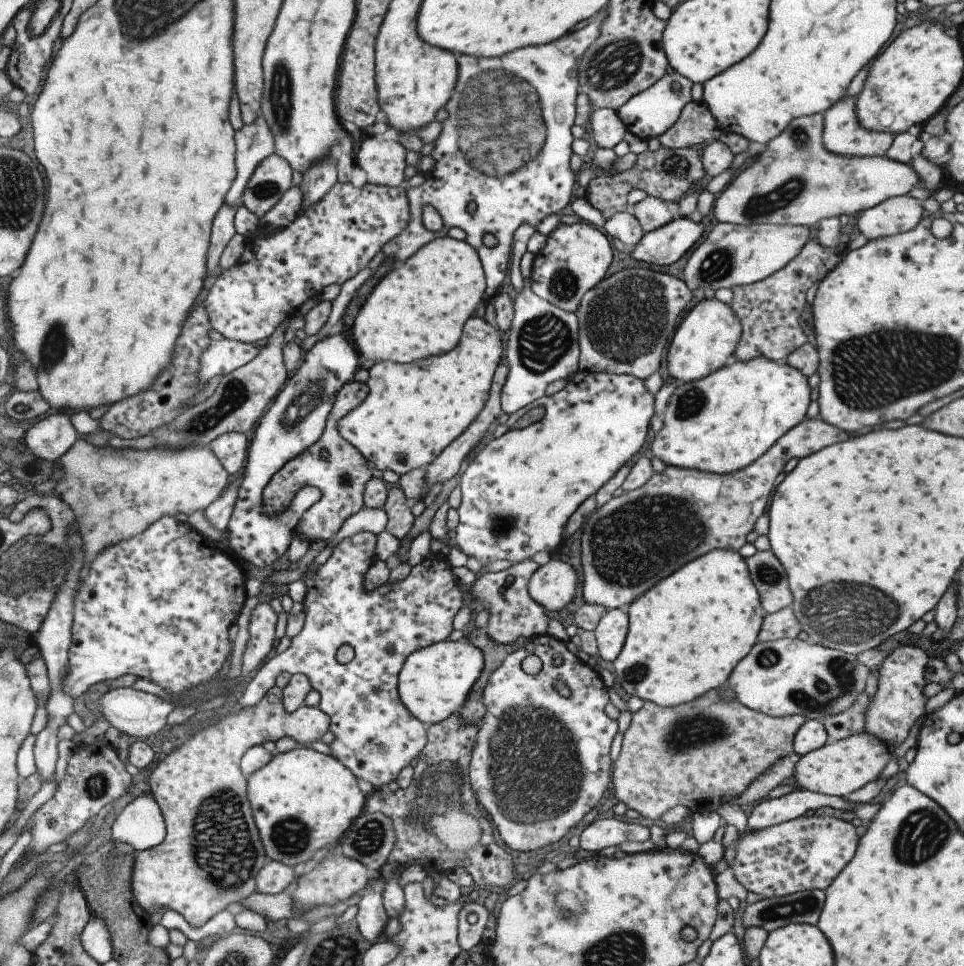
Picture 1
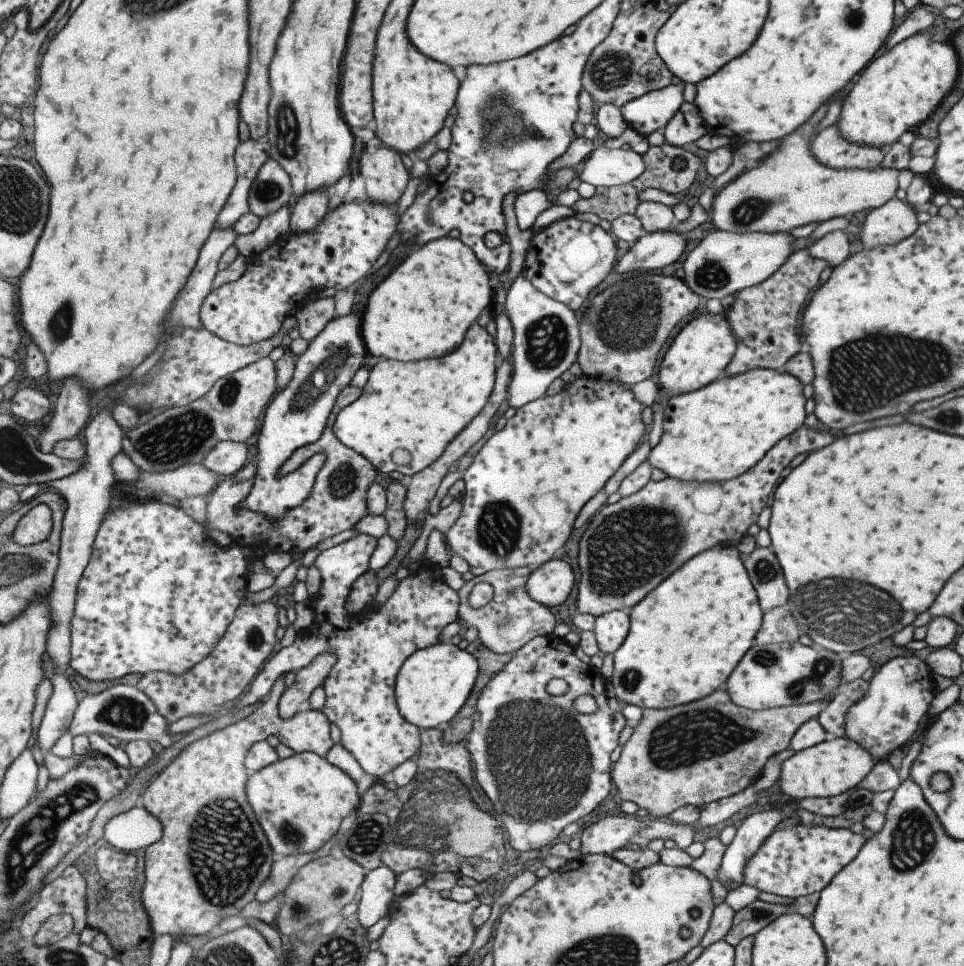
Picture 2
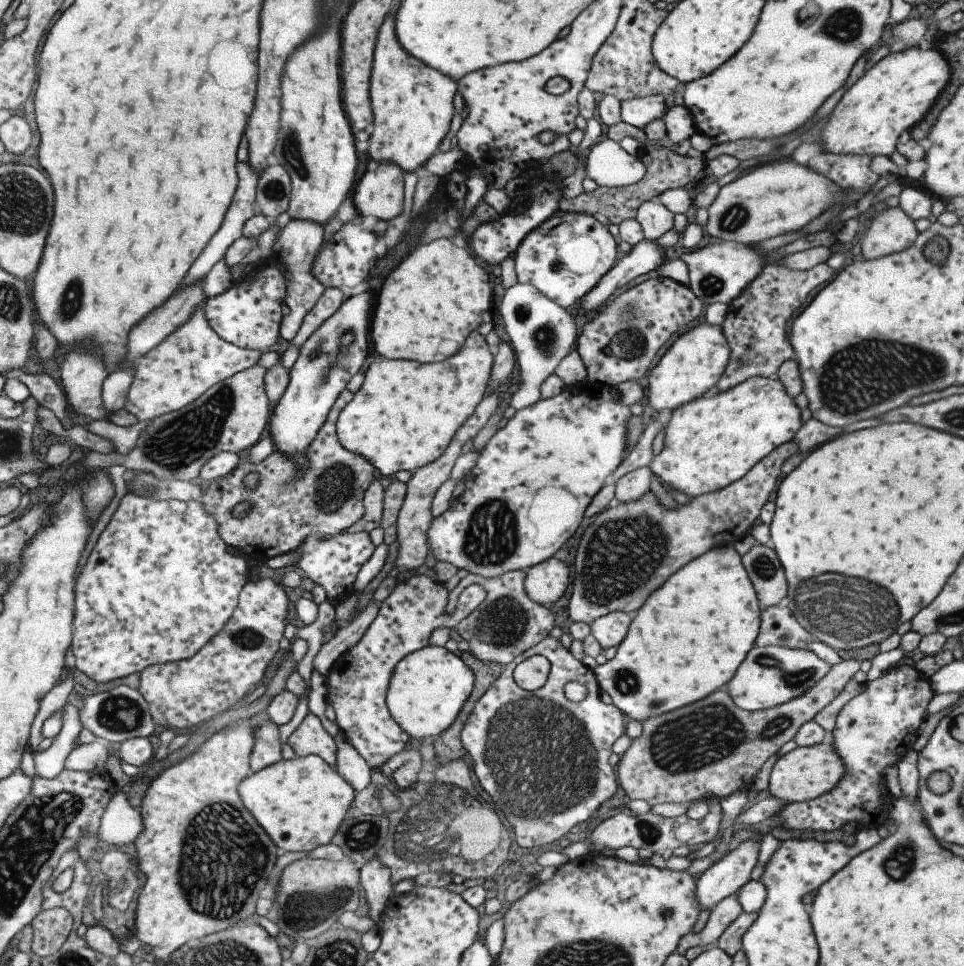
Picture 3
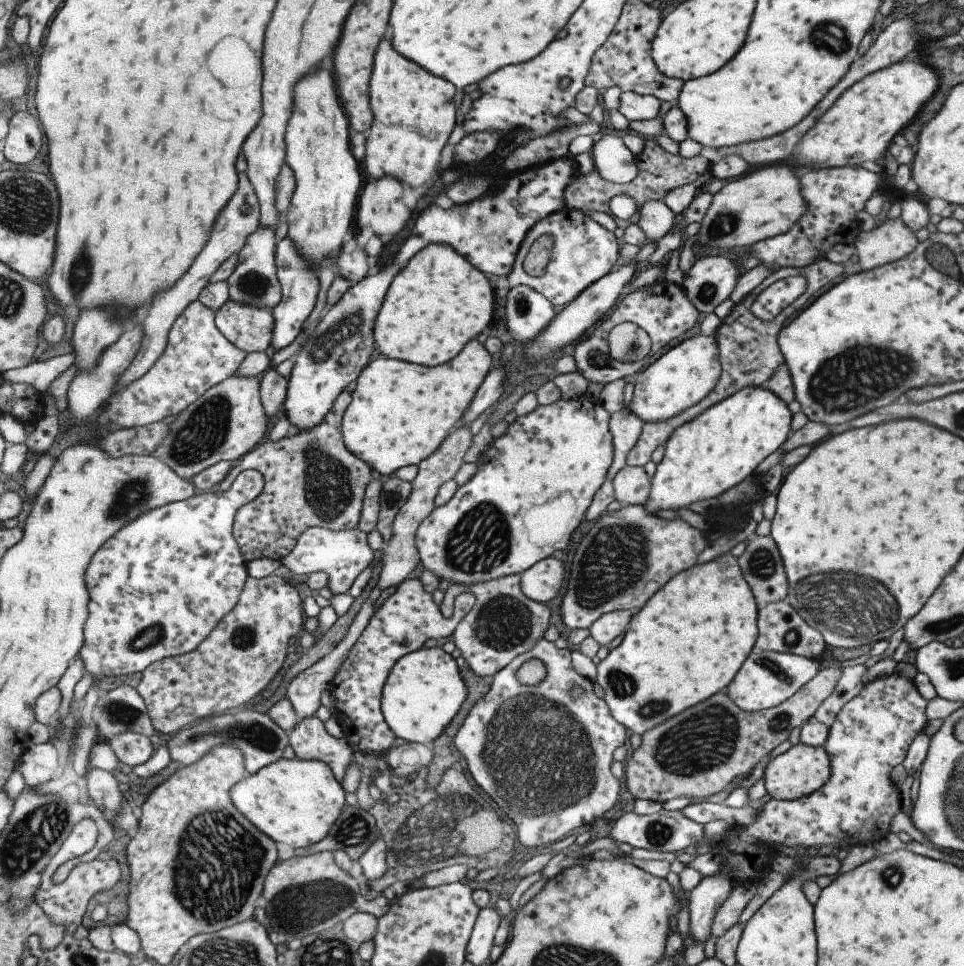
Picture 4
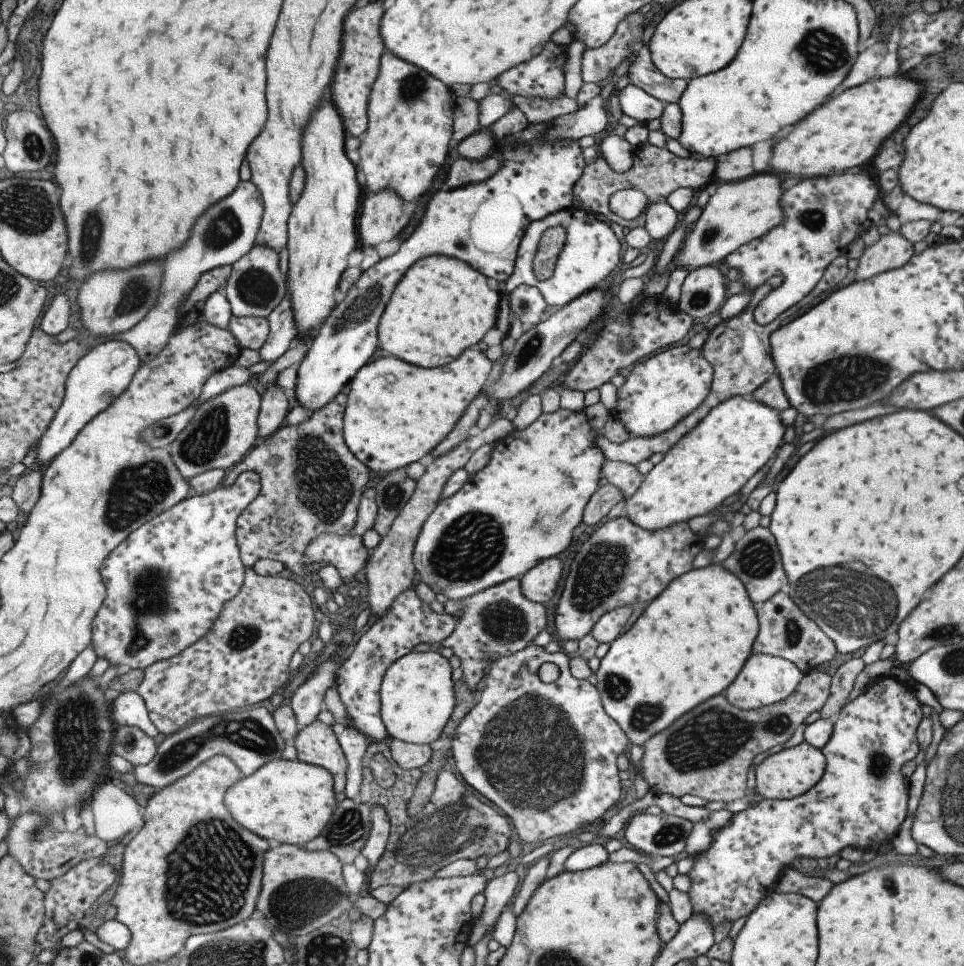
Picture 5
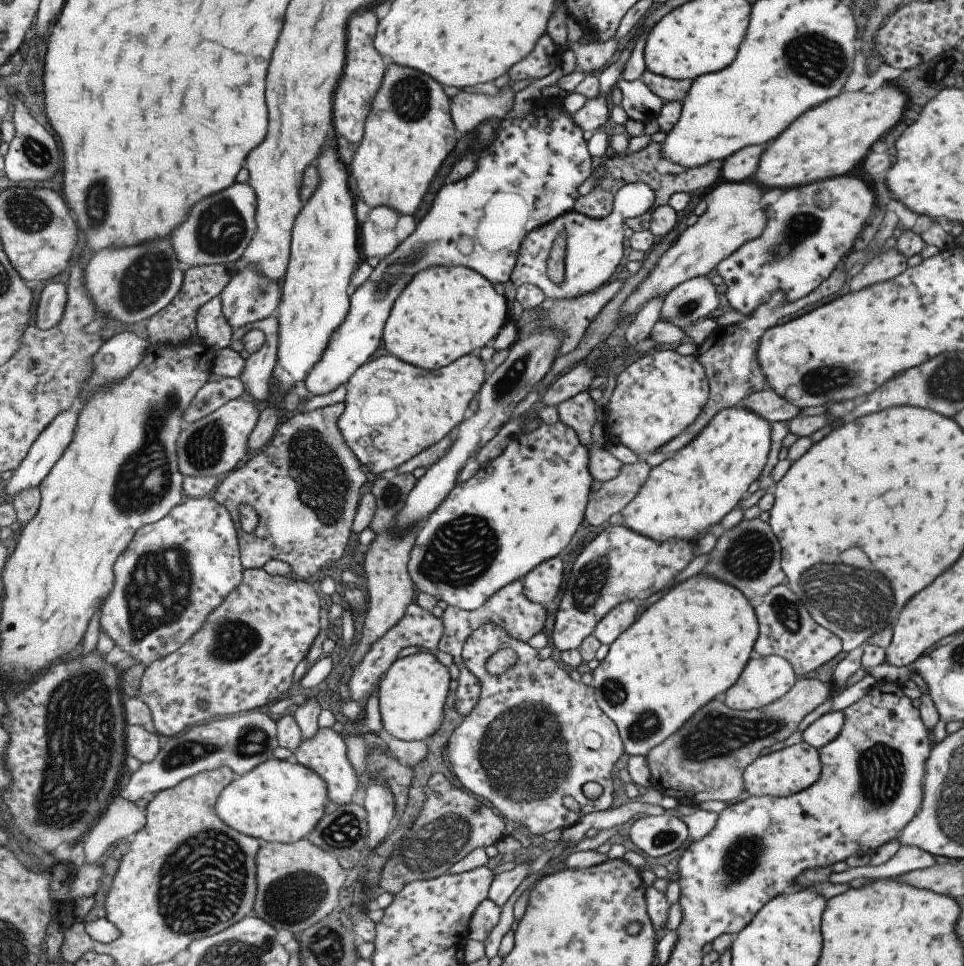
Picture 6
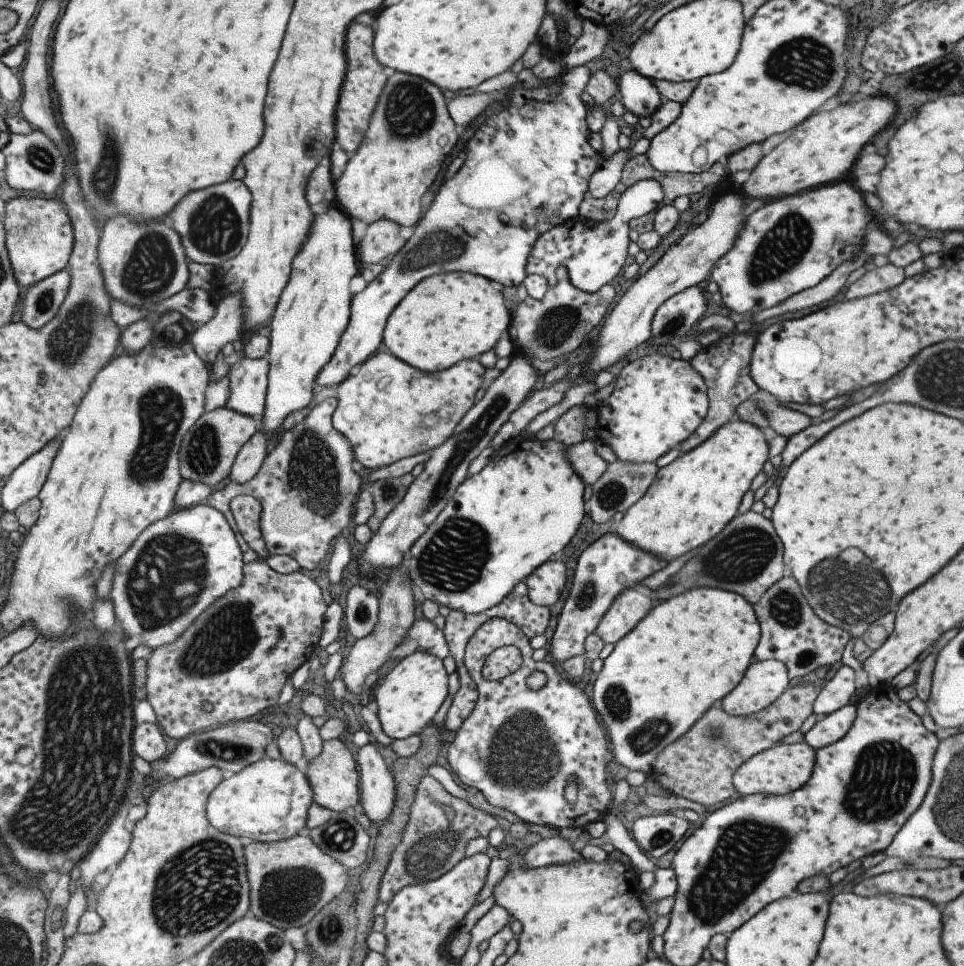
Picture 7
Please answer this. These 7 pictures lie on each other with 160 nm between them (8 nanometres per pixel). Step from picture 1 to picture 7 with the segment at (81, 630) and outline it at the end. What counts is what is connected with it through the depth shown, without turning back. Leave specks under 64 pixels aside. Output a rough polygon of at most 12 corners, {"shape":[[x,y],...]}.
{"shape":[[177,508],[114,566],[124,637],[175,642],[245,566],[223,512]]}

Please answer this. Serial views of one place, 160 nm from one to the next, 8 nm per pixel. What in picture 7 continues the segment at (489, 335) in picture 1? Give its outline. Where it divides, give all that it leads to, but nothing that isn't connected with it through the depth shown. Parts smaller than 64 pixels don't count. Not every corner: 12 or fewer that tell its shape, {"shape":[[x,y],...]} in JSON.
{"shape":[[387,352],[338,385],[334,425],[373,471],[454,435],[485,384]]}

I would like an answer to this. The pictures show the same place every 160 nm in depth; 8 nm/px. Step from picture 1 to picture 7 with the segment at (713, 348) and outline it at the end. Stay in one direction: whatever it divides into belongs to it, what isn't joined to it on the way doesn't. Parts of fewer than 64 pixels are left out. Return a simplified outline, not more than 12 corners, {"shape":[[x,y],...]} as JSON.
{"shape":[[627,361],[595,406],[595,440],[653,463],[699,426],[689,361]]}

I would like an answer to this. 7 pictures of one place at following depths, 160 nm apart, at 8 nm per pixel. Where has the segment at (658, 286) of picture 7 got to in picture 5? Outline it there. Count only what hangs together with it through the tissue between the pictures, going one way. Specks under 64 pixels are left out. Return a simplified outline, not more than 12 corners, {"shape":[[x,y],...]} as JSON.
{"shape":[[782,177],[715,183],[674,268],[723,261],[784,221]]}

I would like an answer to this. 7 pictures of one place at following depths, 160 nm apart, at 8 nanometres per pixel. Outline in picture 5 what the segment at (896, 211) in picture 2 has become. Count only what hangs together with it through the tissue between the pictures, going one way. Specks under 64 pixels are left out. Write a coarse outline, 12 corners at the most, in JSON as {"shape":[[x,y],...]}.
{"shape":[[889,231],[865,246],[855,281],[899,268],[913,245]]}

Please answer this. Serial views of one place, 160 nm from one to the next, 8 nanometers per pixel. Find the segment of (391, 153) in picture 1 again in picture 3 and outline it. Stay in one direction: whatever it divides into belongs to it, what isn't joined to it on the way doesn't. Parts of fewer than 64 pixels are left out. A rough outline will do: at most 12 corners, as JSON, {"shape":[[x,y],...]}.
{"shape":[[391,161],[365,170],[357,212],[387,222],[405,206],[404,173]]}

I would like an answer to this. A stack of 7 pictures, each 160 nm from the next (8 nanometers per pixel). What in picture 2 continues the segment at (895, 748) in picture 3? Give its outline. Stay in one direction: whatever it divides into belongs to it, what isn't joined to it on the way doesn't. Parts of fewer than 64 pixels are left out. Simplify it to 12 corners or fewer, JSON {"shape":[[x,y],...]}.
{"shape":[[894,656],[845,713],[875,761],[915,734],[934,697],[924,660]]}

